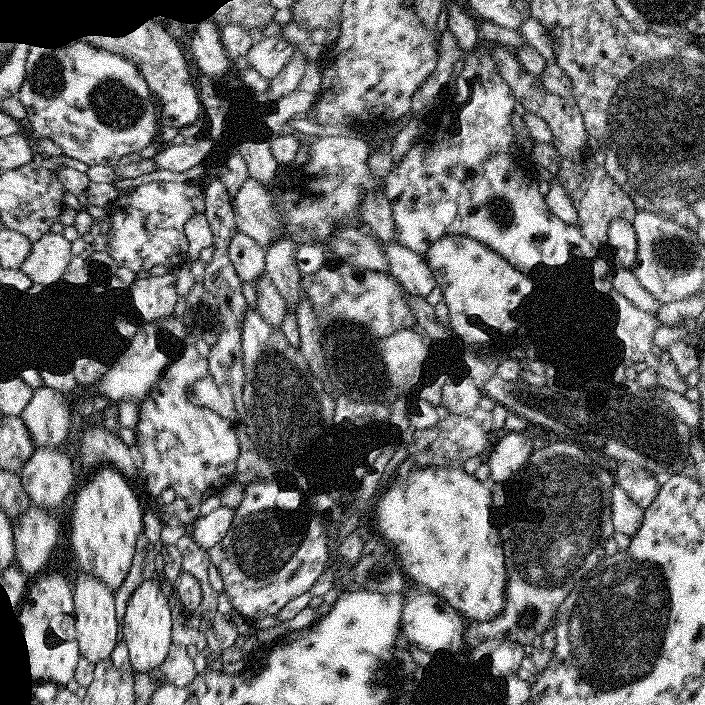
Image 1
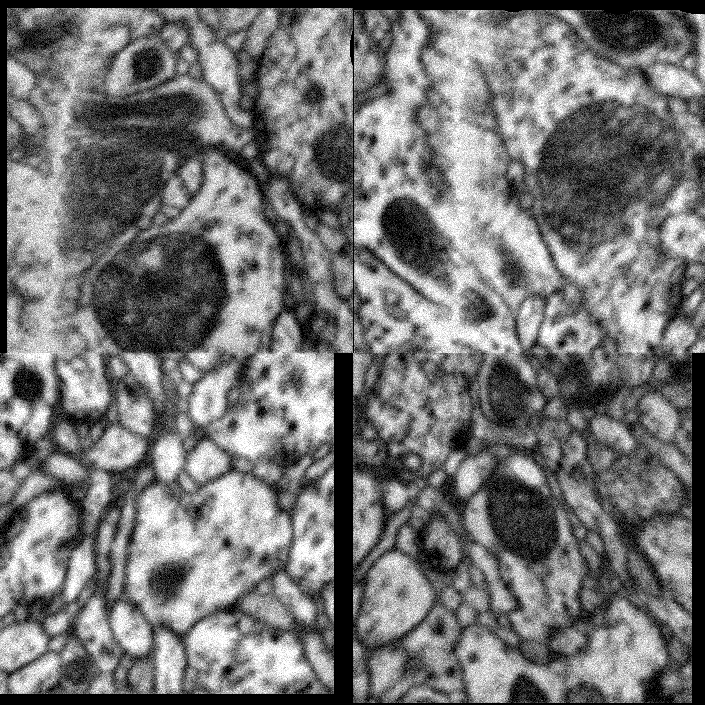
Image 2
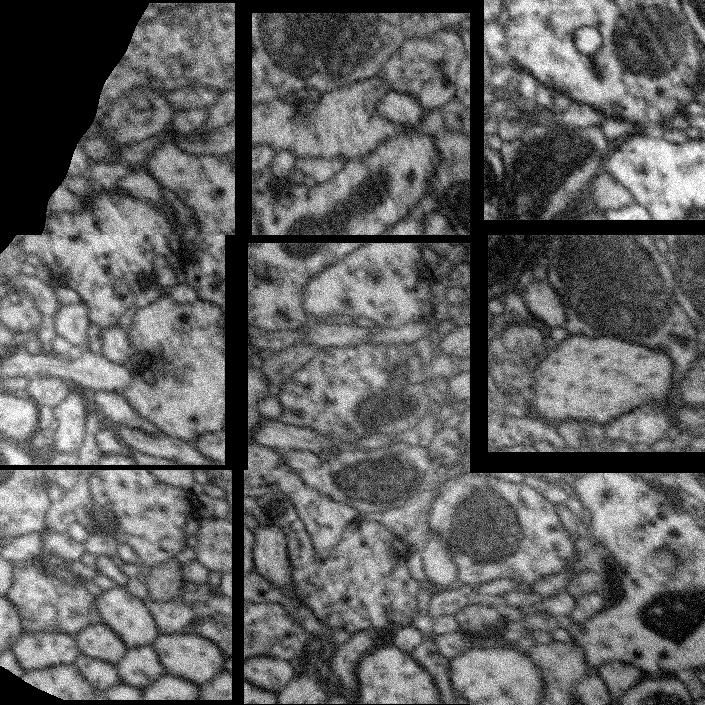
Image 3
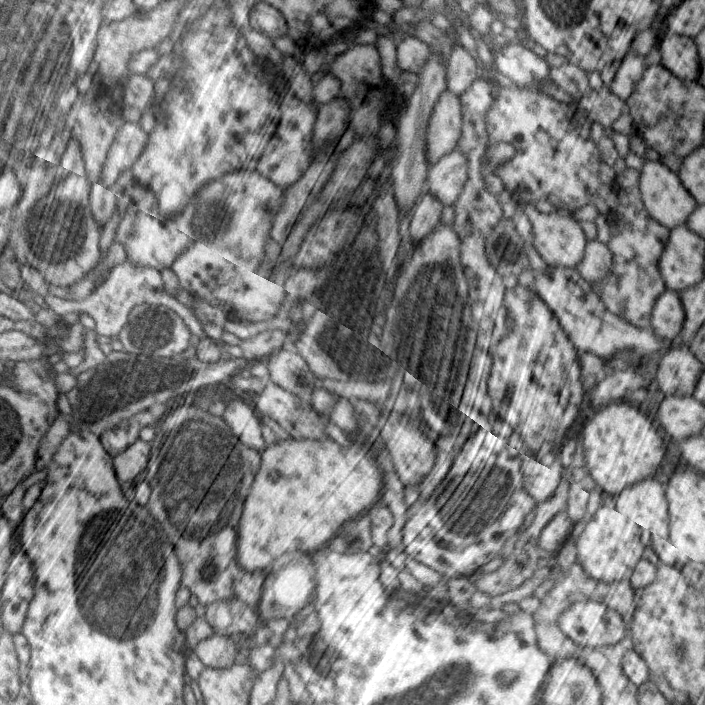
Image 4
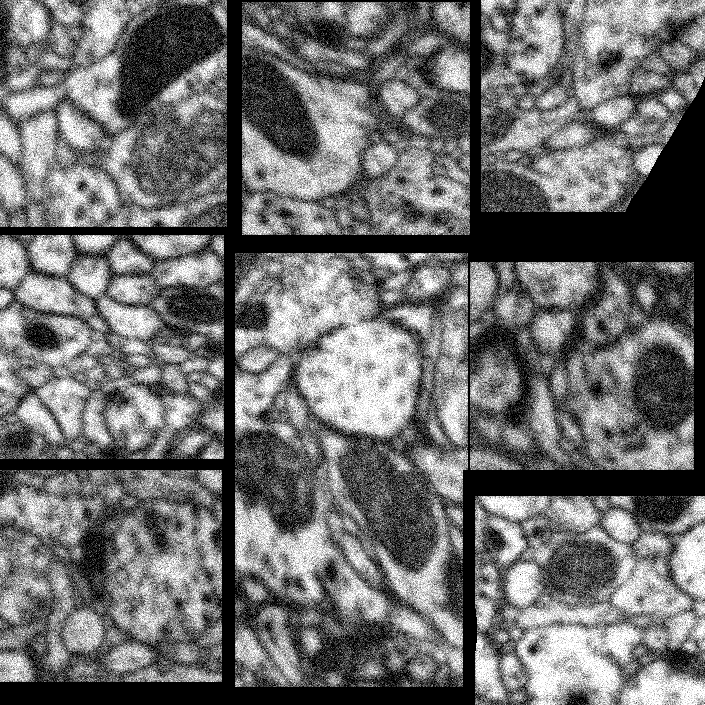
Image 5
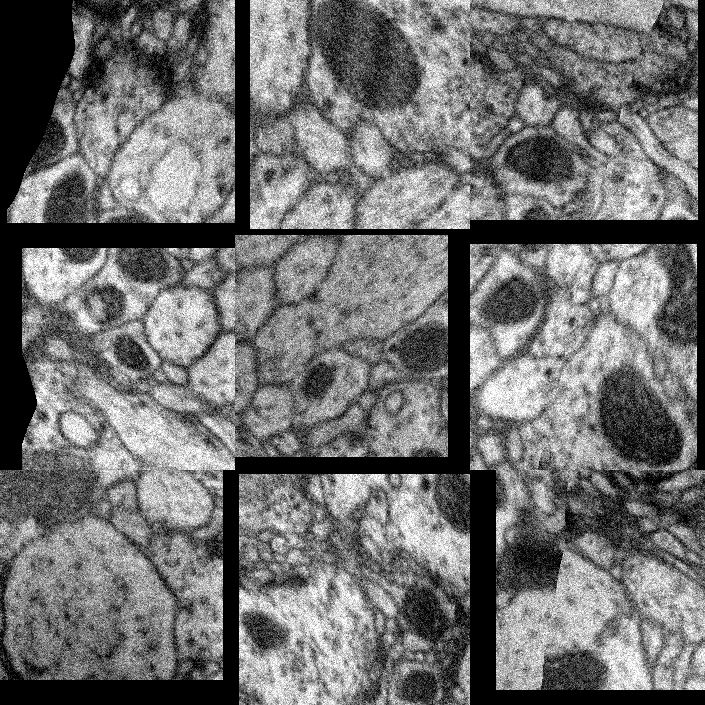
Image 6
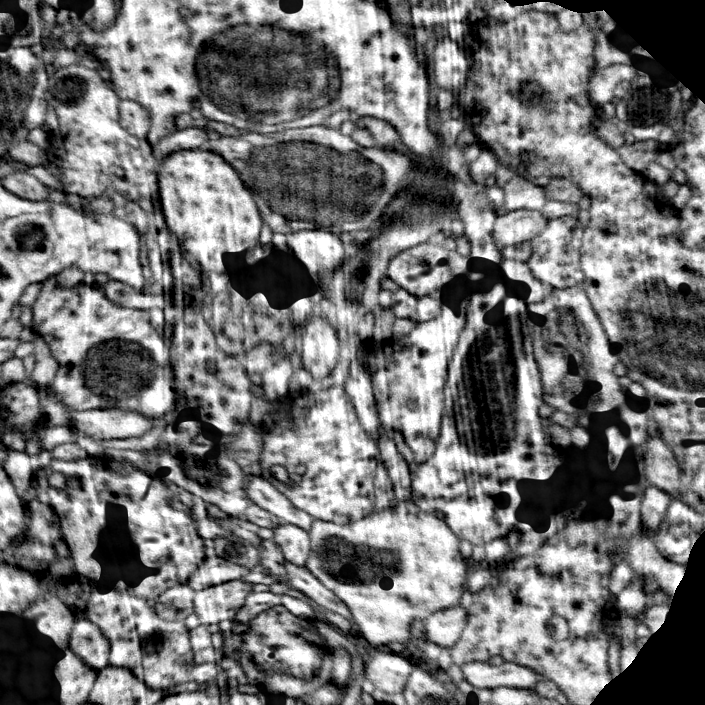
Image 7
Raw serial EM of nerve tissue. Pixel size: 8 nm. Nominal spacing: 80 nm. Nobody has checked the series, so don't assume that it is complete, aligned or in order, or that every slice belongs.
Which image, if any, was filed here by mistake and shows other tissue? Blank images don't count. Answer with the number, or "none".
6

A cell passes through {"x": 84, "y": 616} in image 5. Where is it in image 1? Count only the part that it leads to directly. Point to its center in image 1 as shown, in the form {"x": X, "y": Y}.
{"x": 461, "y": 395}

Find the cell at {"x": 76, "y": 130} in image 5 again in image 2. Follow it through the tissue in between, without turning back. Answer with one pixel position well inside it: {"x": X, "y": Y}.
{"x": 528, "y": 317}

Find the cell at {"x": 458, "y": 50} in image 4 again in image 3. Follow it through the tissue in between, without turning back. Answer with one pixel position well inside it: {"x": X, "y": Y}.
{"x": 114, "y": 406}

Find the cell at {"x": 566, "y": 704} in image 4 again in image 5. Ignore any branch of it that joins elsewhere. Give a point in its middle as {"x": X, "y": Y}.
{"x": 588, "y": 570}

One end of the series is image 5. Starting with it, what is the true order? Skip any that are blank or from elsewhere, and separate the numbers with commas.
5, 7, 2, 3, 1, 4

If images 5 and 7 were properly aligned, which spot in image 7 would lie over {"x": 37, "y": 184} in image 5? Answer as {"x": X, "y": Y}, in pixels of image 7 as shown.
{"x": 524, "y": 224}

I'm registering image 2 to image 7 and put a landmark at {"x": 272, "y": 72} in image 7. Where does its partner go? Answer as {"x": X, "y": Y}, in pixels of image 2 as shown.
{"x": 161, "y": 293}

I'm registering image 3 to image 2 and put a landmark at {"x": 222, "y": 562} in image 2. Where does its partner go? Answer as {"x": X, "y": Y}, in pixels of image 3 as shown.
{"x": 207, "y": 363}

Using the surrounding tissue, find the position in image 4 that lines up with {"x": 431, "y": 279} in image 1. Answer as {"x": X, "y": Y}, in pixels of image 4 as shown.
{"x": 271, "y": 224}

